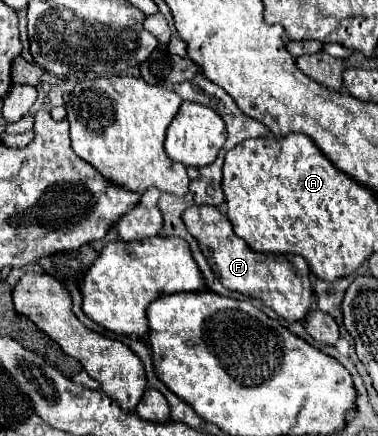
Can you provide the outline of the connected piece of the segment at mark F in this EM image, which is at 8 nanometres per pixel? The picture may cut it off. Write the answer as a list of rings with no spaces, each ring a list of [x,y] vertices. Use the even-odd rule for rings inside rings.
[[[193,206],[183,214],[189,234],[197,240],[201,252],[209,260],[213,272],[229,290],[259,298],[267,308],[273,308],[287,322],[301,322],[311,312],[313,284],[309,280],[309,266],[295,254],[255,254],[245,240],[235,236],[231,222],[215,206]]]

